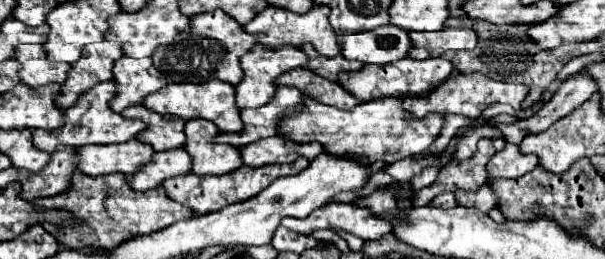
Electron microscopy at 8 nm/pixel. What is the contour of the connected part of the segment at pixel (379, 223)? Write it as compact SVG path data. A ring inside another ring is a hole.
M334 202L311 212L310 218L284 218L282 226L304 236L310 236L316 230L342 230L362 240L378 240L390 232L390 222L376 218L368 208Z

